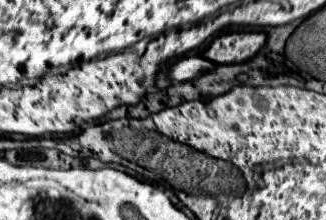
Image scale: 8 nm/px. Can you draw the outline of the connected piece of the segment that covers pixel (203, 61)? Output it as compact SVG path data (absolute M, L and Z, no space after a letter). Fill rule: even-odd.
M185 56L179 58L171 68L169 68L169 78L175 82L187 82L193 80L205 72L213 70L213 62L201 56Z

